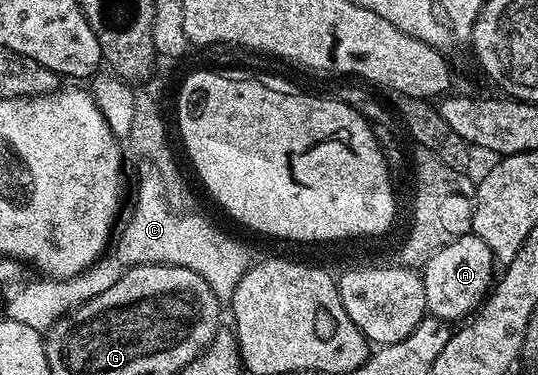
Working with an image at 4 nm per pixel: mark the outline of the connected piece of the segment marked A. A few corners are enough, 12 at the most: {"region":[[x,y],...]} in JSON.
{"region":[[479,236],[441,246],[421,275],[428,313],[463,322],[496,283]]}

